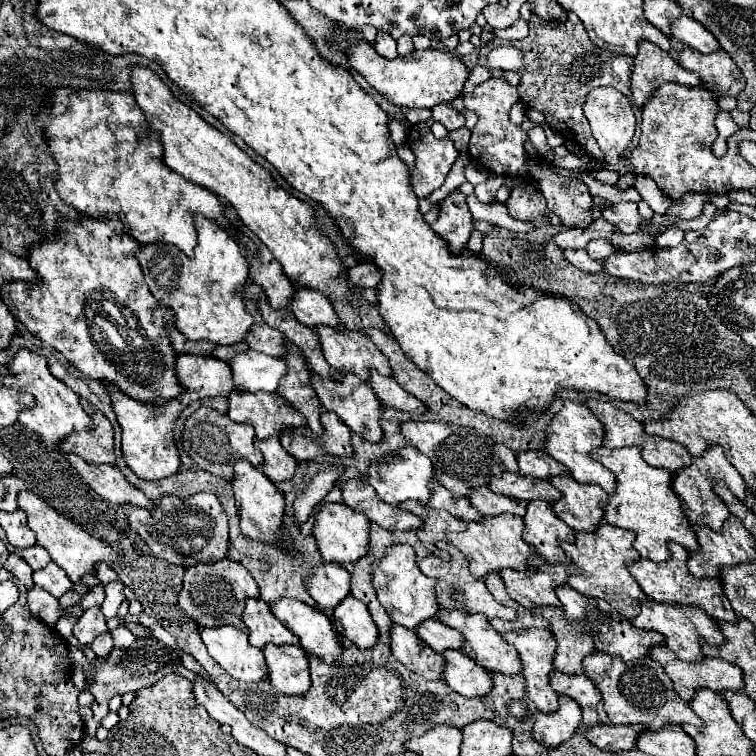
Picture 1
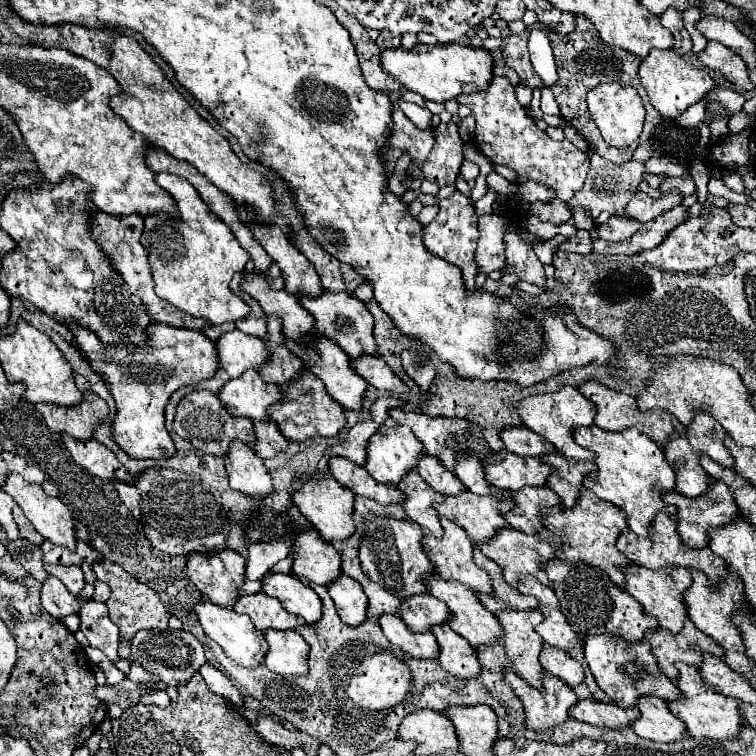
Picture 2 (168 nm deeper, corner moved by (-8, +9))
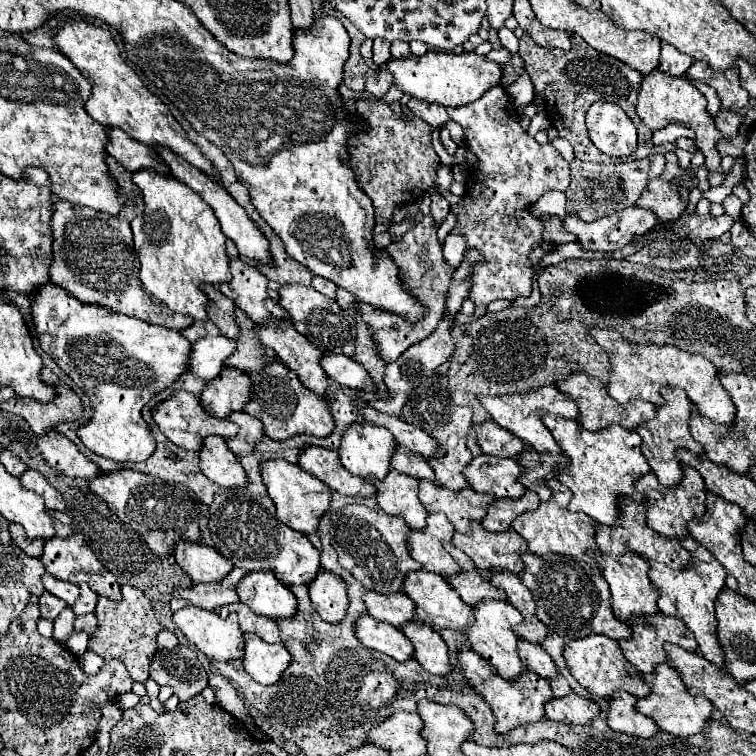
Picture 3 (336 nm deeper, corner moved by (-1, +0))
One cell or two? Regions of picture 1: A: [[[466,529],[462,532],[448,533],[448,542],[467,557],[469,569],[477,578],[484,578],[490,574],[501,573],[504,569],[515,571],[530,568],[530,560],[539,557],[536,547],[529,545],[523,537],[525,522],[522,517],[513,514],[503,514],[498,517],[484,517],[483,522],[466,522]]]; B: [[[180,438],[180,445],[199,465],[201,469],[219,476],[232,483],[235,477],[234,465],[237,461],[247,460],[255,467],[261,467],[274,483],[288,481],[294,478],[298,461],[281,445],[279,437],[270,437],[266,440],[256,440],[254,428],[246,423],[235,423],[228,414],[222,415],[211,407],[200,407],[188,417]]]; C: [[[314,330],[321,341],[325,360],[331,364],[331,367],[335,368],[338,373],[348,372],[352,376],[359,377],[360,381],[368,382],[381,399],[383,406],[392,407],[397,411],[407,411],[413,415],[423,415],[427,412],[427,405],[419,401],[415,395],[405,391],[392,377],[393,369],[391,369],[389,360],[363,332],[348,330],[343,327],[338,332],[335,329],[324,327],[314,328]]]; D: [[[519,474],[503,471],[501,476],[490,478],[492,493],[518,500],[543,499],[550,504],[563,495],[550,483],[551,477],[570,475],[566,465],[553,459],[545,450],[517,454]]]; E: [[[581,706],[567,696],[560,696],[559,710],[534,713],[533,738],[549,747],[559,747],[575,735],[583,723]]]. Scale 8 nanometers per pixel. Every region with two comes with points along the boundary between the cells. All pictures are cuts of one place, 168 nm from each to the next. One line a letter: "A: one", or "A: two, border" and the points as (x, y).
A: one
B: two, border (256, 440), (255, 445), (263, 458), (261, 467)
C: two, border (391, 376), (381, 374), (374, 368), (370, 372), (368, 382)
D: two, border (519, 474), (532, 476), (535, 479), (549, 480)
E: one

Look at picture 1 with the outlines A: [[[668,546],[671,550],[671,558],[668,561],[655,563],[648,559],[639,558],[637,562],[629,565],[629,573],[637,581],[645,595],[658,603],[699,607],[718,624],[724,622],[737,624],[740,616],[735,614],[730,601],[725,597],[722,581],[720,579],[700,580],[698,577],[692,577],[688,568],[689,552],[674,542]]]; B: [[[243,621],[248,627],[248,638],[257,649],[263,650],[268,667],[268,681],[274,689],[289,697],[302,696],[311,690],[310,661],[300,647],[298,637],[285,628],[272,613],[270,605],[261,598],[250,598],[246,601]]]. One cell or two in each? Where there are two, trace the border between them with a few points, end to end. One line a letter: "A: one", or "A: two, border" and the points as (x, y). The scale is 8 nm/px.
A: one
B: two, border (298, 644), (268, 643), (263, 649)

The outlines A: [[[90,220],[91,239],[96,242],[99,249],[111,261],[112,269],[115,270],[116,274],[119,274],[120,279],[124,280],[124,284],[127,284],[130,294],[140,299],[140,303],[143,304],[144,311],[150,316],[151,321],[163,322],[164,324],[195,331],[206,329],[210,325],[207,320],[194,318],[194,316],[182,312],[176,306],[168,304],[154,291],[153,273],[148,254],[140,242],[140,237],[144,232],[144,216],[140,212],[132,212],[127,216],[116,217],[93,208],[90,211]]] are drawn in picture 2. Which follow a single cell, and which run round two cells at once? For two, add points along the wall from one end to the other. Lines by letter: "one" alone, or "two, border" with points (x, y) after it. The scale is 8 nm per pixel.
A: one

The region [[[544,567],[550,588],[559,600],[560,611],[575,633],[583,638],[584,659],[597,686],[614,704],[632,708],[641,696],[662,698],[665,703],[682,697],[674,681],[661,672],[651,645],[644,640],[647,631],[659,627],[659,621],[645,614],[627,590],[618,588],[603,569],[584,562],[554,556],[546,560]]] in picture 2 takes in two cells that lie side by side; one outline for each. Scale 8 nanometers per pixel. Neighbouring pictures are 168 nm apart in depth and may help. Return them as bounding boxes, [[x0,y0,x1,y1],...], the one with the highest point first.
[[544,556,659,642],[581,634,682,708]]

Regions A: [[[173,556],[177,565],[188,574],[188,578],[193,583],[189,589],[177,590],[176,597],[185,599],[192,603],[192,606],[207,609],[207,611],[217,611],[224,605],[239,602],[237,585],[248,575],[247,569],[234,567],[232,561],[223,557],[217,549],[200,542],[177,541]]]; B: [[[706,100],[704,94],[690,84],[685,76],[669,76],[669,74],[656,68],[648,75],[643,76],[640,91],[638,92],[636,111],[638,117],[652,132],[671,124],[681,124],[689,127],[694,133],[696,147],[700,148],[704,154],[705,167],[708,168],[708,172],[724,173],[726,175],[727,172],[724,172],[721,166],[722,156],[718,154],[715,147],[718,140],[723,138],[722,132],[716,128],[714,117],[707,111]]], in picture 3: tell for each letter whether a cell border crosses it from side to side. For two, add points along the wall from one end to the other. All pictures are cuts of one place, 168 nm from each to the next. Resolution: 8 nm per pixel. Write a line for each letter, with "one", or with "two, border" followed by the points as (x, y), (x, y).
A: two, border (234, 567), (219, 581), (193, 584)
B: one

